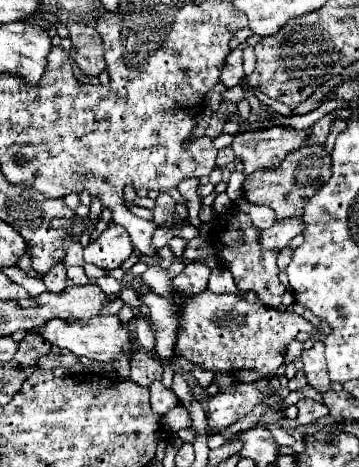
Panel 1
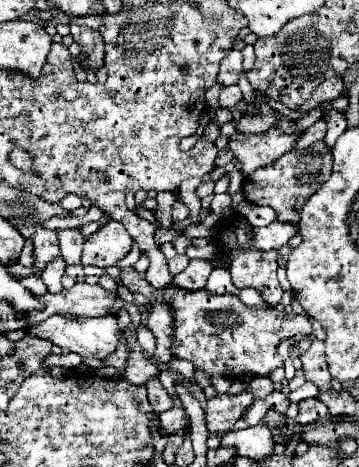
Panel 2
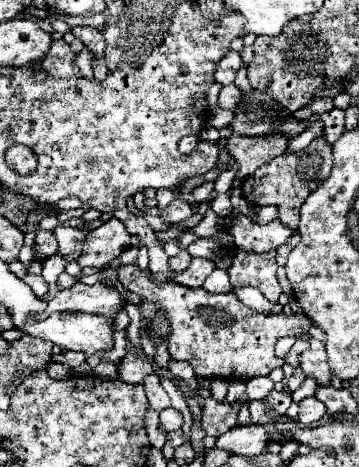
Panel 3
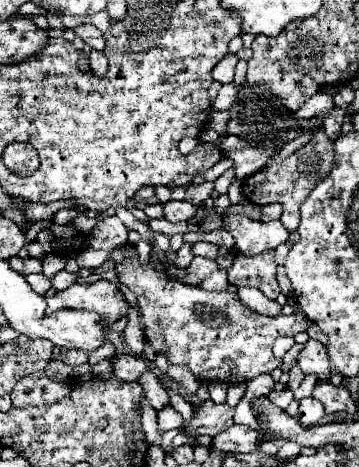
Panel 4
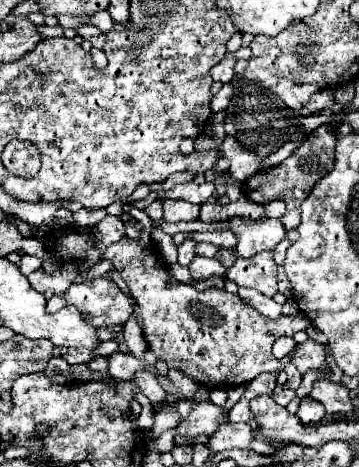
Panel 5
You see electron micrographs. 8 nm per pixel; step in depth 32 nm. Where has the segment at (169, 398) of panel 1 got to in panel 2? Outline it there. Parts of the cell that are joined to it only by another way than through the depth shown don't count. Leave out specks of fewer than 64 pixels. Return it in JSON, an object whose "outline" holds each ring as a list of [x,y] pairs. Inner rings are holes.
{"outline":[[[158,378],[150,380],[150,382],[146,384],[146,388],[148,388],[148,400],[150,400],[152,410],[154,410],[156,414],[162,414],[162,412],[166,412],[166,410],[170,410],[170,408],[174,406],[172,396],[164,390],[164,386],[160,384]]]}

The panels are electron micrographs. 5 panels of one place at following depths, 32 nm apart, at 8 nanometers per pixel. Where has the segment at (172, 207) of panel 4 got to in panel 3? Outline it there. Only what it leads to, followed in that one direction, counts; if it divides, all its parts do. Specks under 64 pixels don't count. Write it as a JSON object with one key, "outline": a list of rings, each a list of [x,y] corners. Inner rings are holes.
{"outline":[[[176,198],[176,200],[170,204],[170,208],[168,208],[168,218],[170,218],[170,222],[176,224],[176,220],[186,220],[188,216],[192,216],[192,208],[190,208],[186,202],[182,202],[182,200]]]}

